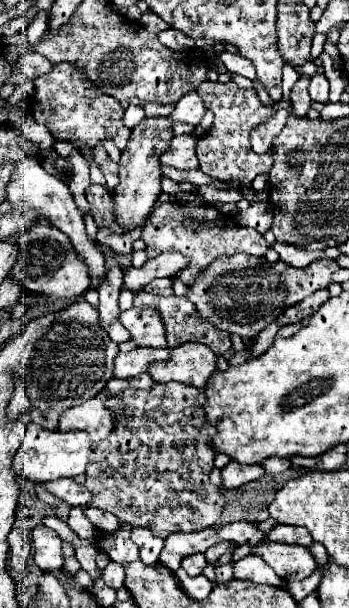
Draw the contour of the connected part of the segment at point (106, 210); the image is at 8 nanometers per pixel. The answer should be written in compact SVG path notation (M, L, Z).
M89 185L89 189L85 191L85 197L89 201L91 215L97 223L97 227L109 227L109 229L117 231L117 225L113 225L113 203L111 203L111 195L109 195L107 187Z

